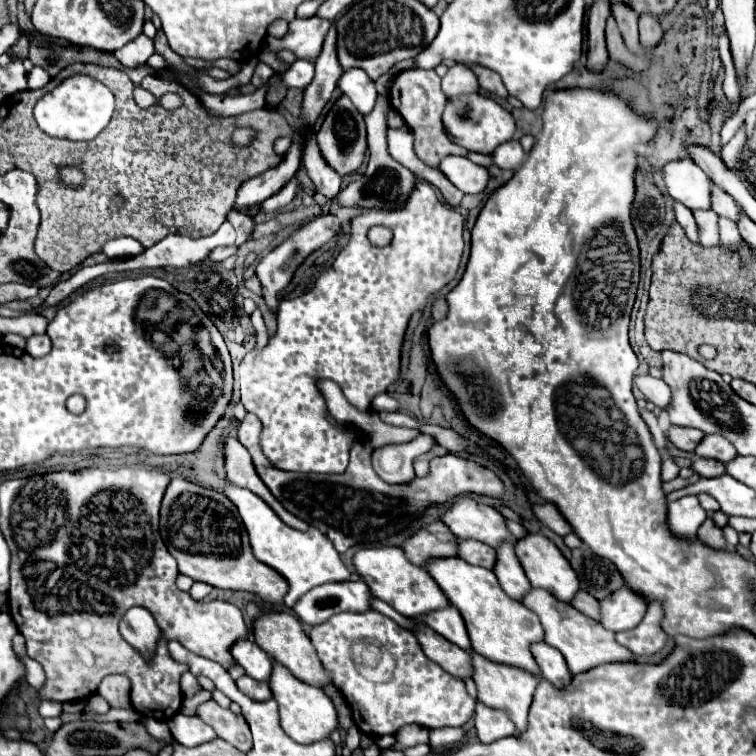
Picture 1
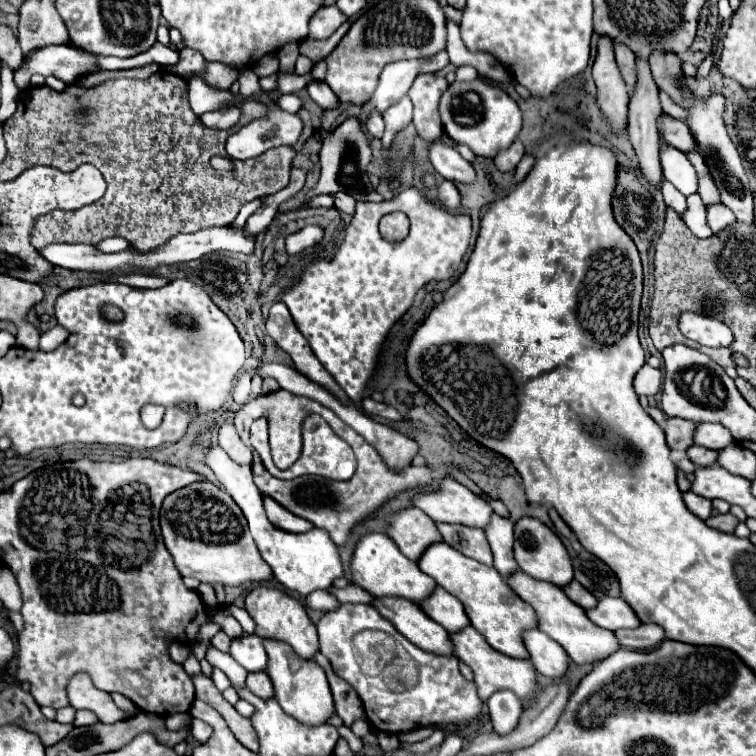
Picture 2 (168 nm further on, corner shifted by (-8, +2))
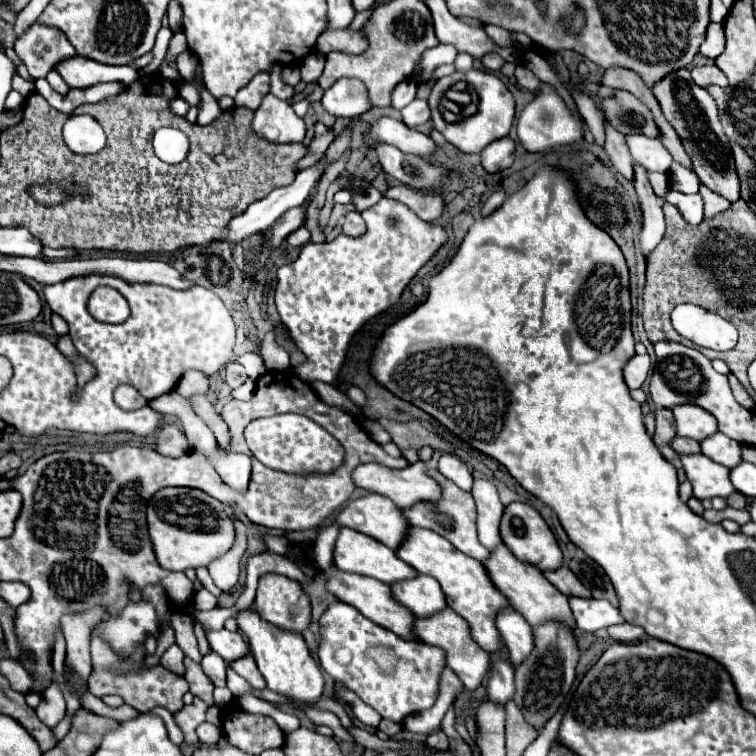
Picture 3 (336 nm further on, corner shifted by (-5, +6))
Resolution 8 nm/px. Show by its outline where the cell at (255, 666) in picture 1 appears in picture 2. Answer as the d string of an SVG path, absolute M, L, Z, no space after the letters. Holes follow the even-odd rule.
M256 634L232 640L228 654L230 654L240 666L244 666L248 672L266 670L268 656L266 656L266 652L264 652L264 648L262 648L262 638L258 638Z

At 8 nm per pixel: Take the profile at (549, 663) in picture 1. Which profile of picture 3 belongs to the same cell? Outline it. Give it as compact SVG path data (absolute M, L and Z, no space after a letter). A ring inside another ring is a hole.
M511 606L505 608L501 614L497 614L497 628L503 636L503 642L505 642L507 650L509 650L511 662L515 666L521 664L533 652L533 644L535 644L533 628Z

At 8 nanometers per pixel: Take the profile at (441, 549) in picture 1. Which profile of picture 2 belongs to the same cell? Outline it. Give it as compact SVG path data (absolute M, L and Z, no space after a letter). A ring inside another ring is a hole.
M406 508L392 514L386 520L386 534L410 560L418 560L424 548L442 540L436 524L418 508Z

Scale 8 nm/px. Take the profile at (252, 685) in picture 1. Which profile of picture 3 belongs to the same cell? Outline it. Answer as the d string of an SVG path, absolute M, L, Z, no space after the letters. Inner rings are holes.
M245 656L245 658L237 660L237 662L233 662L231 668L233 668L239 676L243 676L243 678L253 686L253 688L263 690L263 688L267 686L265 680L263 680L263 676L261 676L261 672L257 670L257 664L255 664L253 656Z

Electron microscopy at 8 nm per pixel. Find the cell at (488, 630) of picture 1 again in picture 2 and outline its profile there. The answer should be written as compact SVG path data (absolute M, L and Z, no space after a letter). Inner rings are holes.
M446 542L430 544L424 550L424 556L420 556L418 566L424 574L434 578L438 586L448 590L452 596L456 596L464 604L470 624L484 634L486 642L494 650L510 658L528 658L528 652L522 642L522 632L538 626L536 614L530 608L530 604L526 604L518 594L512 592L506 580L492 566L484 566L472 558L466 558Z

